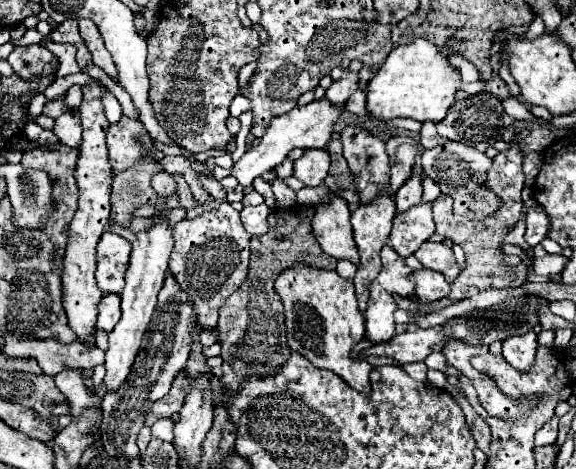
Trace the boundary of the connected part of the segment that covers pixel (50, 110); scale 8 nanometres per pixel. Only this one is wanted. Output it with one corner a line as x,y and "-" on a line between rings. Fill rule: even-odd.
51,100
47,106
45,106
45,110
43,110
43,114
45,116
51,116
51,118
59,118
63,112
69,112
71,108
65,104
65,102
61,102
61,100

